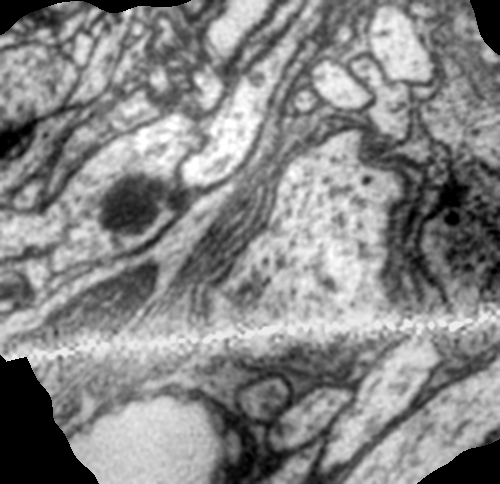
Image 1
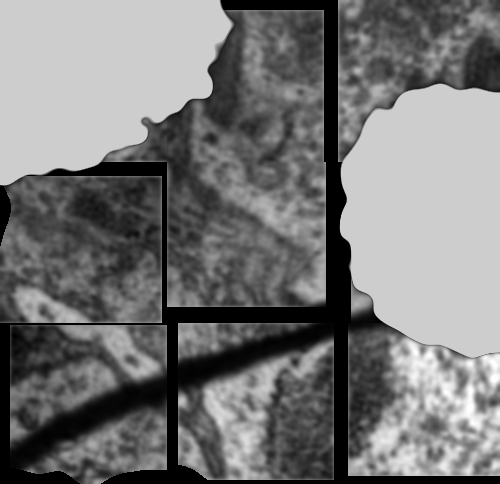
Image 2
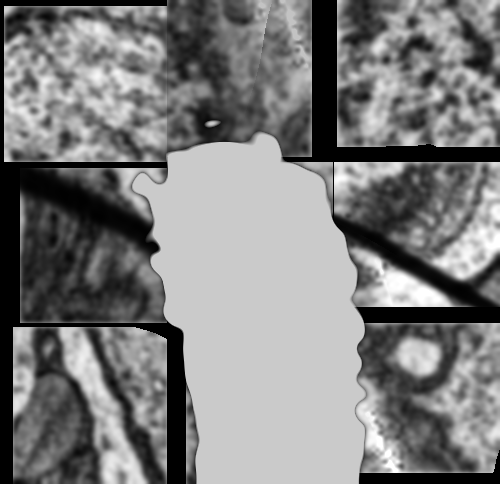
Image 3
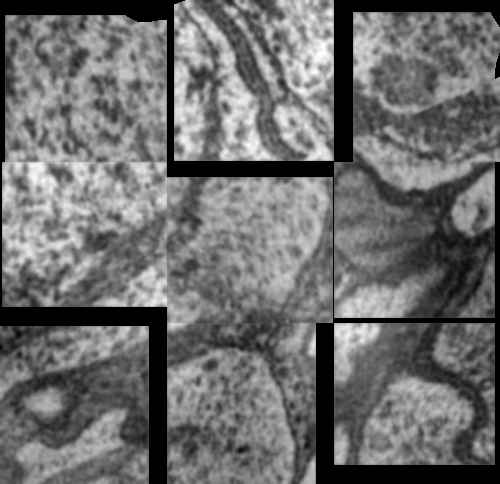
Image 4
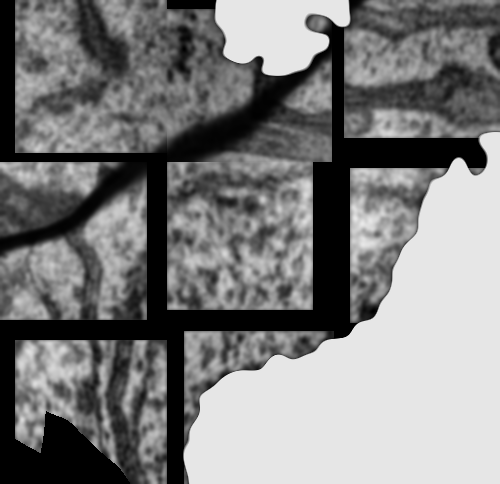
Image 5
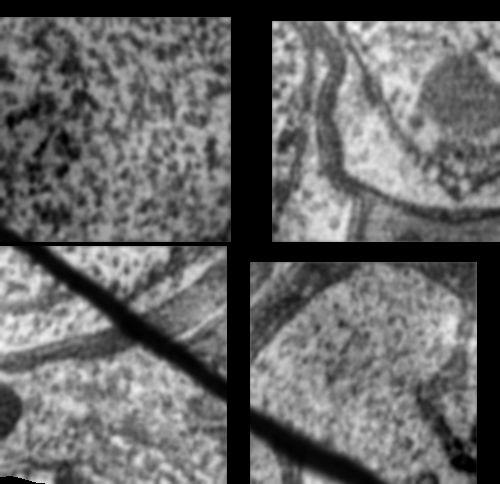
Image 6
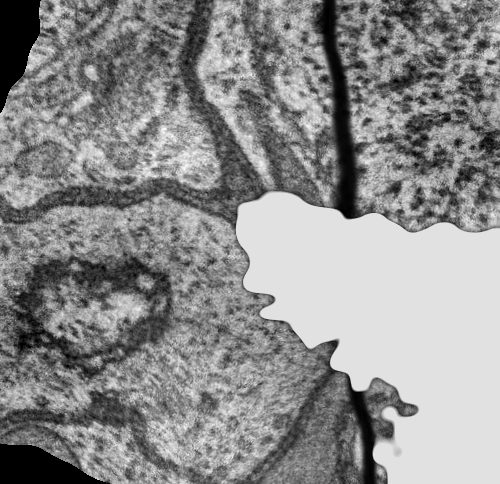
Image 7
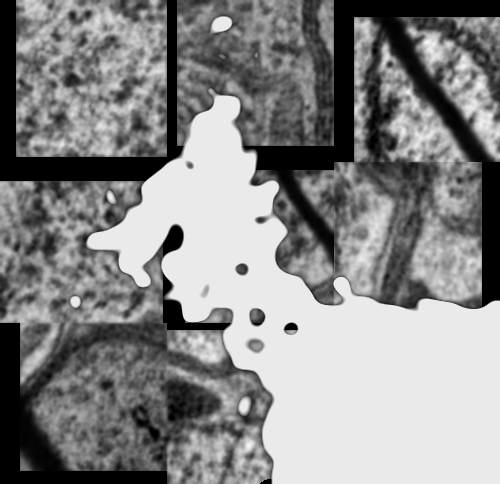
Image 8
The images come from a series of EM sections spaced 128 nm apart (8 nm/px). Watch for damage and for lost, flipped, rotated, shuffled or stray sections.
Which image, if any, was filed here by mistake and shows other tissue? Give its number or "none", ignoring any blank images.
1

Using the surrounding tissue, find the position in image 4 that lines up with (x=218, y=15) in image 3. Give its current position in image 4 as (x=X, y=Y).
(x=108, y=242)

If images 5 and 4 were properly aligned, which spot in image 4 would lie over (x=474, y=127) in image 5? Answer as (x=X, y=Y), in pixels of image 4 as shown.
(x=22, y=395)

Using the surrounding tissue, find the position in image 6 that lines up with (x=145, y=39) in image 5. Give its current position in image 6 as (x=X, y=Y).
(x=368, y=452)

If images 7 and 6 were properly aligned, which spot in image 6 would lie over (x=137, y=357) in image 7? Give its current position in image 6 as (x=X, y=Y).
(x=394, y=419)

